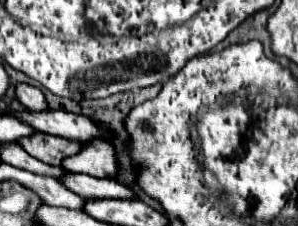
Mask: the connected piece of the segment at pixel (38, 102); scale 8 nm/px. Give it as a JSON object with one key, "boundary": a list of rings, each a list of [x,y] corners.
{"boundary":[[[18,85],[16,87],[16,95],[18,95],[18,101],[28,109],[28,111],[46,111],[48,109],[48,103],[44,99],[44,93],[38,89],[38,87],[32,87],[32,85]]]}

